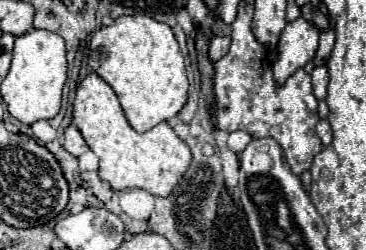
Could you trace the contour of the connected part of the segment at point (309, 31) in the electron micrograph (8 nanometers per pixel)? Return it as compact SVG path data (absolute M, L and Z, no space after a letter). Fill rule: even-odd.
M297 18L293 22L287 22L279 36L279 58L273 64L273 74L279 84L291 76L297 68L303 68L317 52L319 44L319 30L311 26L305 18Z

